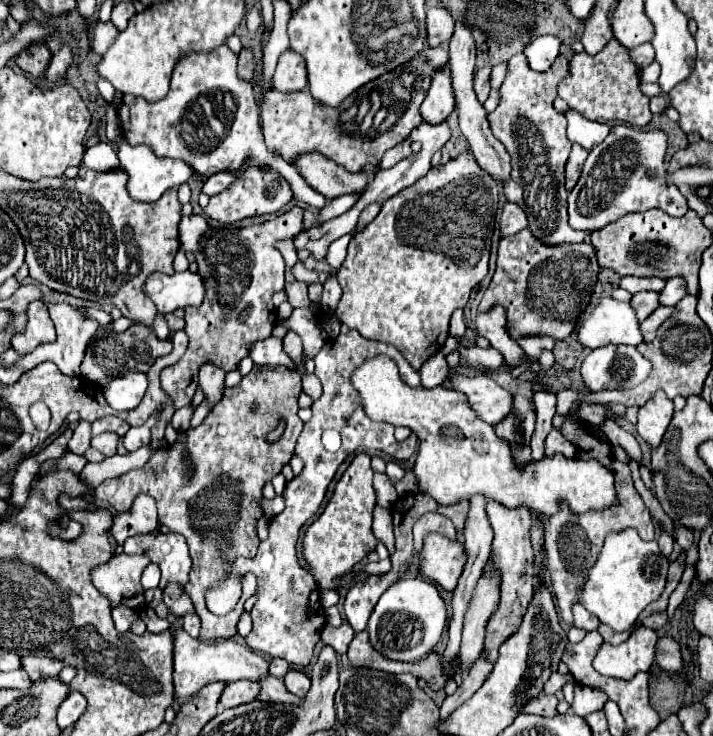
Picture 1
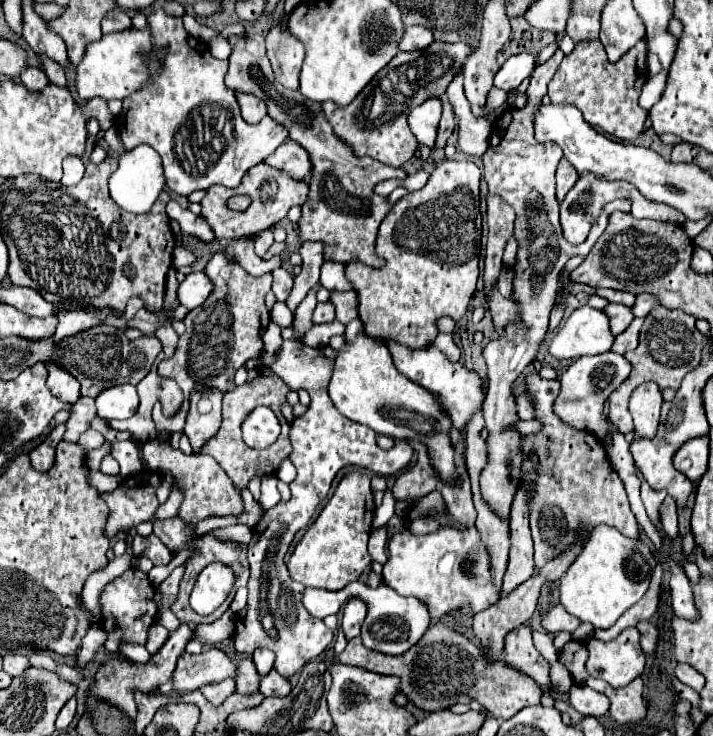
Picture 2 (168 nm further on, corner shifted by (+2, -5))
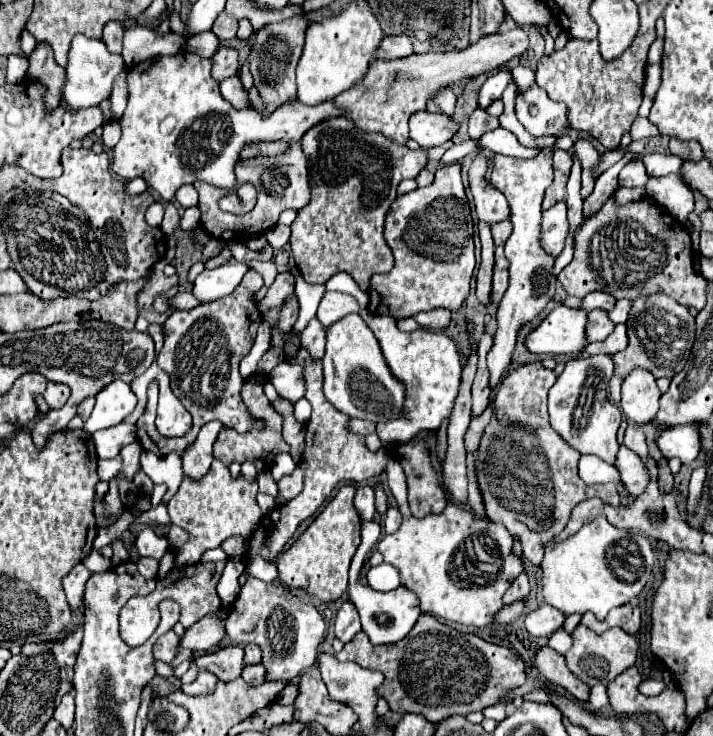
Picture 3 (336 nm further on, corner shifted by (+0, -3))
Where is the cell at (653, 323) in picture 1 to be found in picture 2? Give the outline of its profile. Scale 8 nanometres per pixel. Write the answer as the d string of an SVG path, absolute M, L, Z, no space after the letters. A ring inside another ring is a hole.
M635 318L635 320L631 322L631 326L629 326L623 334L619 334L619 336L615 338L613 352L625 354L625 352L631 352L633 348L637 348L637 344L639 344L639 332L641 332L641 324L643 324L643 322L645 322L643 318Z

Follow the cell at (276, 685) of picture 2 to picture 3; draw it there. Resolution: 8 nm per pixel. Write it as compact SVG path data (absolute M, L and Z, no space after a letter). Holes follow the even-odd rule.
M251 664L251 666L245 666L241 678L243 678L247 684L251 684L251 686L263 684L263 682L265 682L265 668L263 668L263 664Z

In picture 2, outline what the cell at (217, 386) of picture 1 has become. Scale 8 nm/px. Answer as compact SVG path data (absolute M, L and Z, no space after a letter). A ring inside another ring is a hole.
M195 388L191 392L191 406L187 412L185 422L185 434L191 440L193 452L199 452L199 448L219 430L221 426L221 398L223 394L215 388L199 390Z

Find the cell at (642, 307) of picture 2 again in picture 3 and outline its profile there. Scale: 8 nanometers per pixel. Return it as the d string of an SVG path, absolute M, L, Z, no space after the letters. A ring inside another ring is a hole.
M617 300L615 308L609 312L611 322L623 324L627 320L627 316L629 316L629 310L631 310L631 300Z

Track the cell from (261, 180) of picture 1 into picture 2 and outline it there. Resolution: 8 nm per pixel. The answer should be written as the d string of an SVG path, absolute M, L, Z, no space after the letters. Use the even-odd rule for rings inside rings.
M257 164L255 168L251 168L241 184L237 188L221 188L221 186L211 186L207 190L207 196L201 200L201 216L207 220L207 224L211 226L211 230L215 232L217 238L239 238L239 236L249 236L249 234L259 234L263 230L267 230L269 226L273 226L275 222L279 222L281 218L287 216L287 212L295 206L295 204L305 204L307 200L307 192L309 186L303 182L293 180L289 174L267 166L267 164ZM231 196L249 196L253 198L249 208L243 212L231 210L227 206L227 200Z

